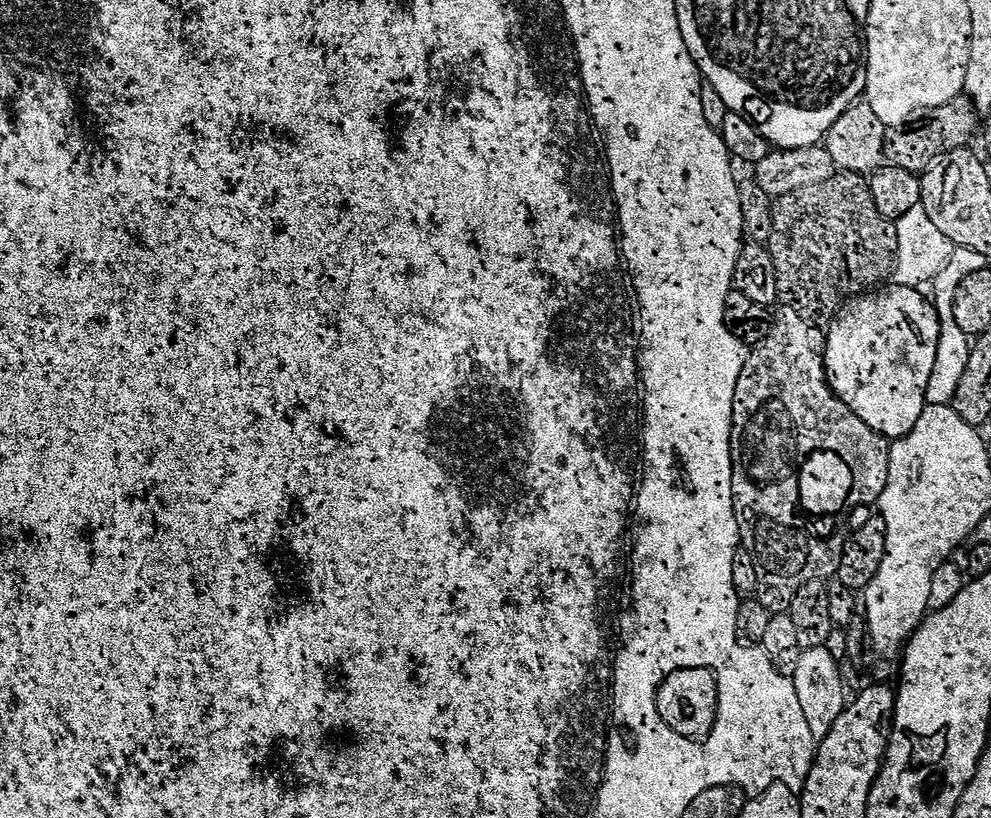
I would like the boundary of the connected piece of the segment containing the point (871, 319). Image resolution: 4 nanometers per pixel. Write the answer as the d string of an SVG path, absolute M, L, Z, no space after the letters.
M912 286L881 287L856 294L847 301L840 317L832 324L828 332L828 348L823 349L826 379L832 385L837 400L844 404L866 426L870 426L881 437L899 438L909 432L916 419L924 413L926 401L921 381L916 381L916 367L920 364L920 355L931 357L934 352L933 333L939 329L933 305L924 301L924 296Z

